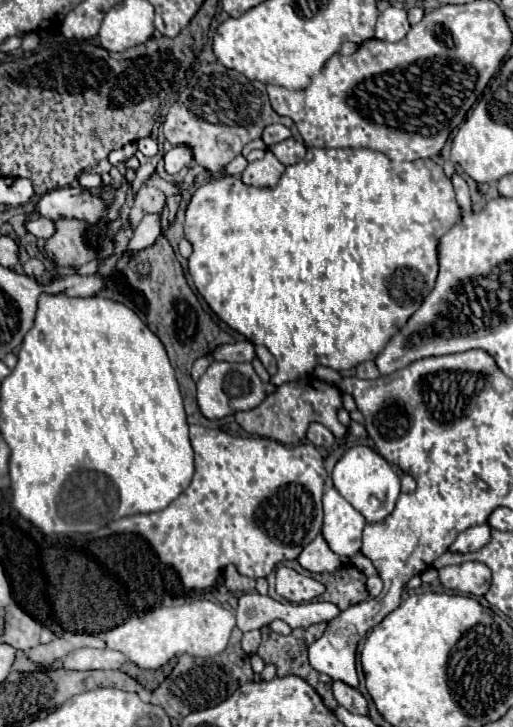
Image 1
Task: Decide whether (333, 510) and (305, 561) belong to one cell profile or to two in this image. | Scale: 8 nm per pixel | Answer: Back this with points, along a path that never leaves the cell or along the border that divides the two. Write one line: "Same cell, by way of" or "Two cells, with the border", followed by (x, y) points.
Two cells, with the border (321, 533), (324, 535), (326, 542), (328, 542), (328, 546), (330, 546), (330, 548), (336, 554), (339, 554), (340, 556), (347, 558), (348, 560)

